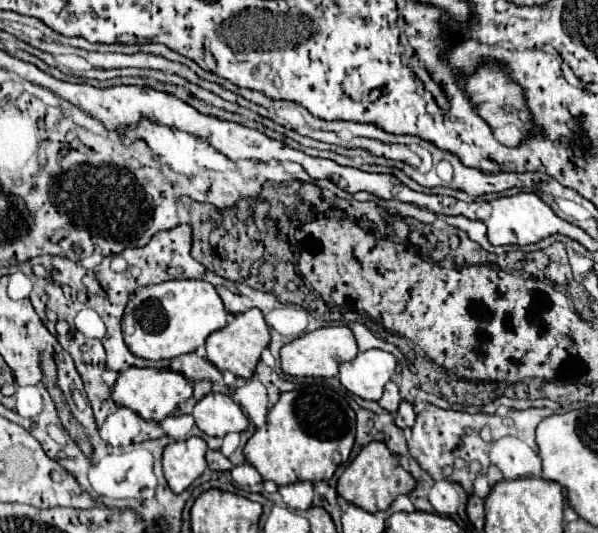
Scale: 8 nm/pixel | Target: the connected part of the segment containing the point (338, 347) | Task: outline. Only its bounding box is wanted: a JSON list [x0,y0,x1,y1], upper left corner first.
[280,326,358,378]

